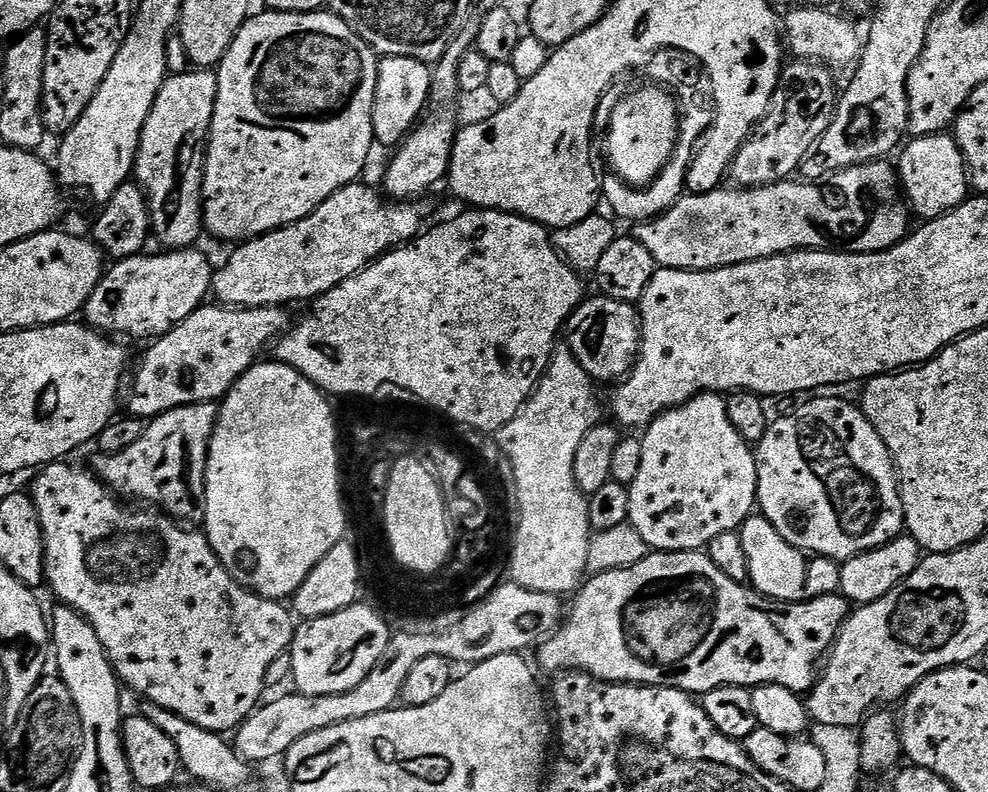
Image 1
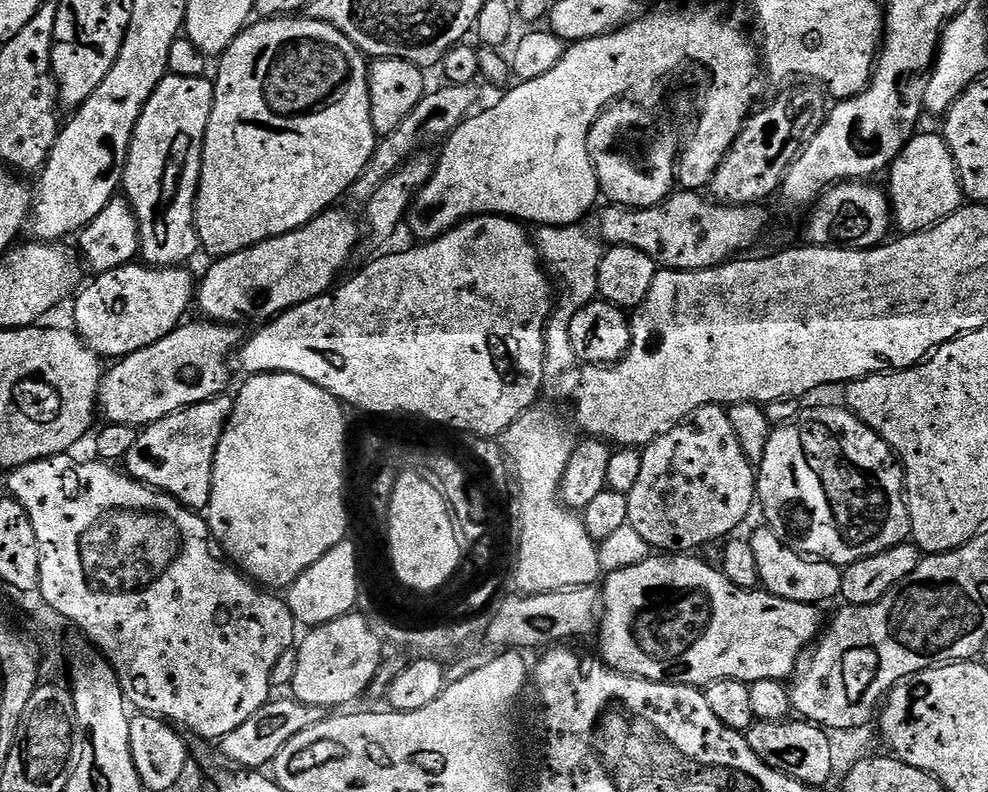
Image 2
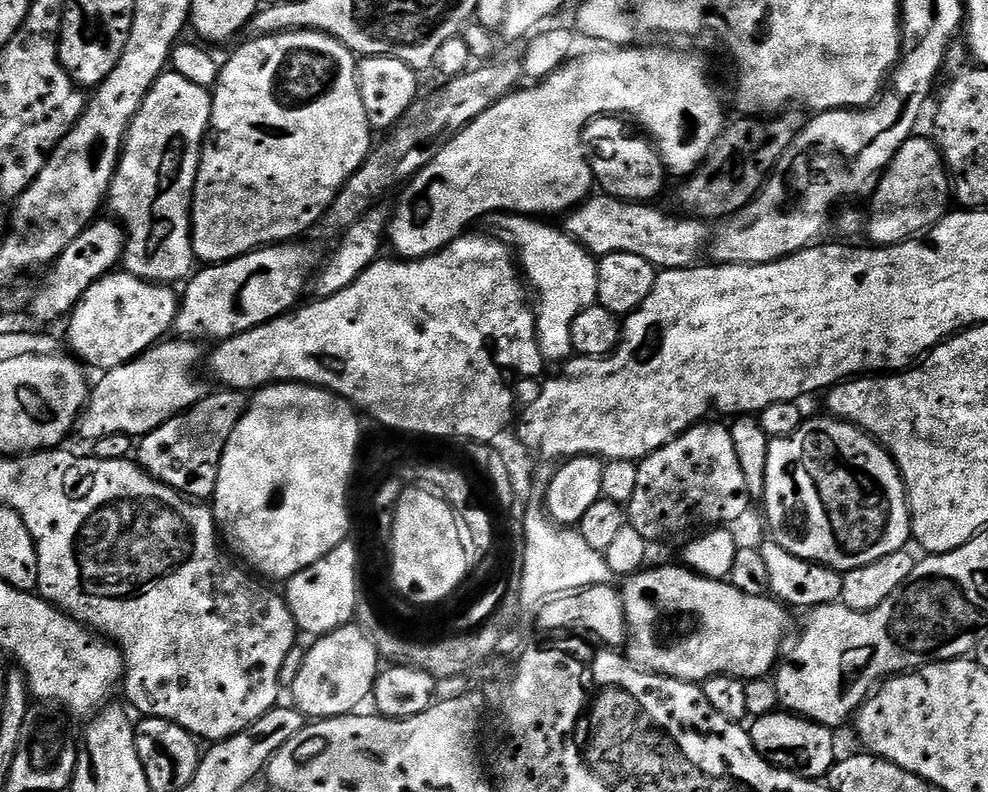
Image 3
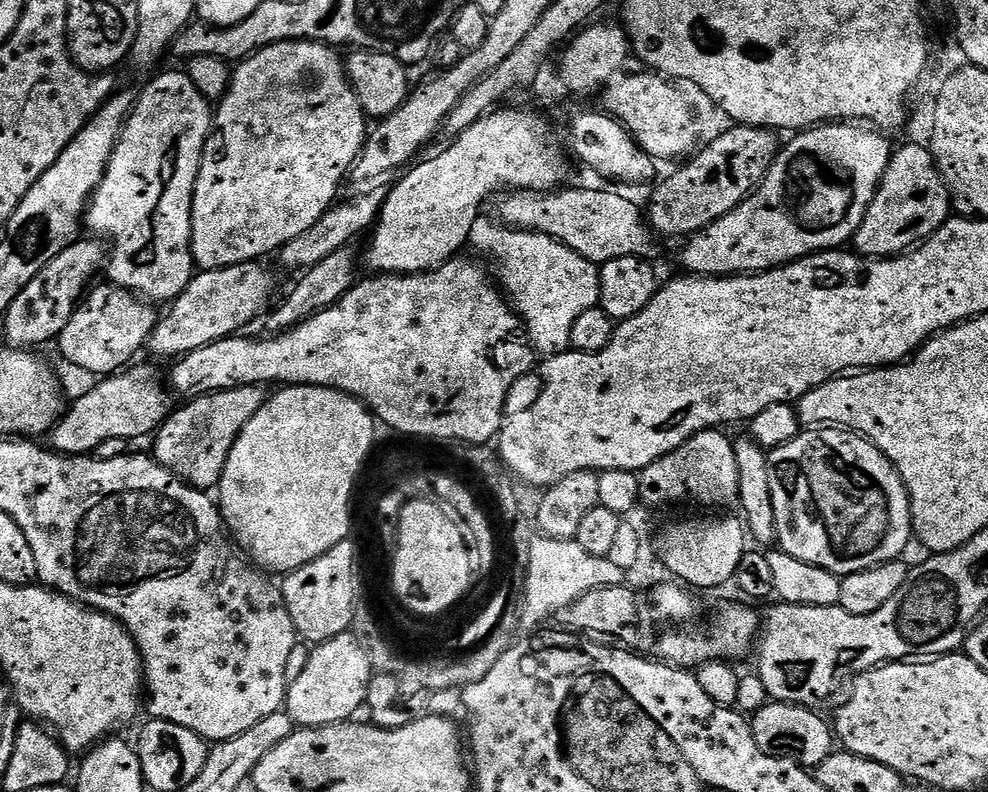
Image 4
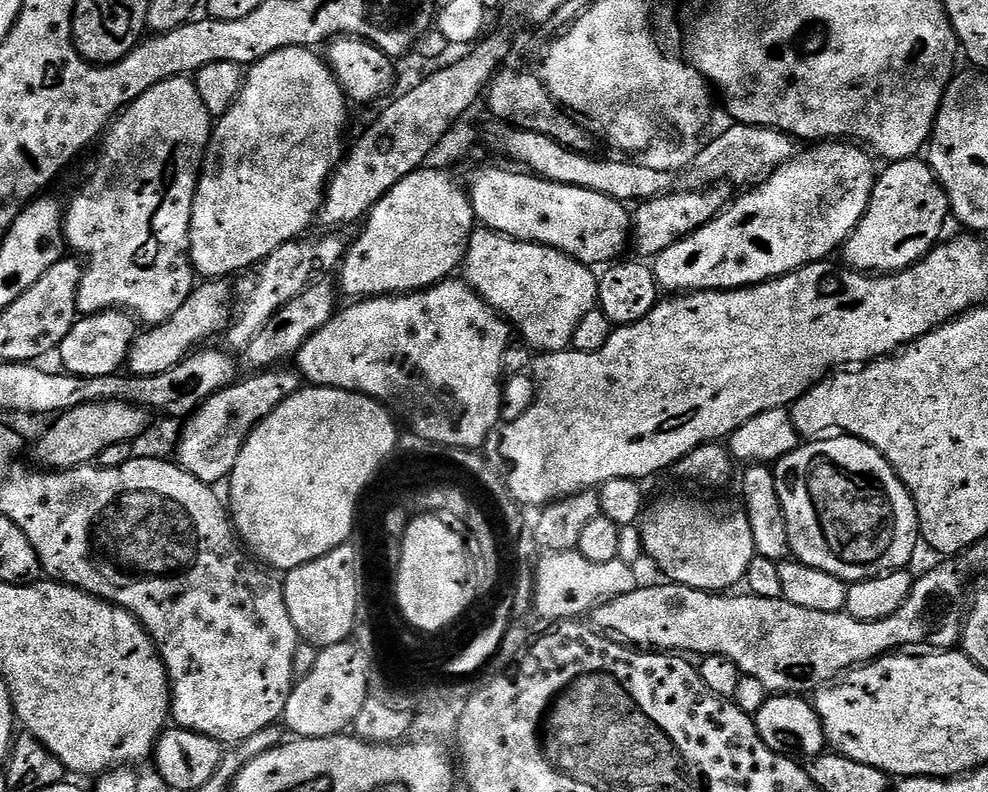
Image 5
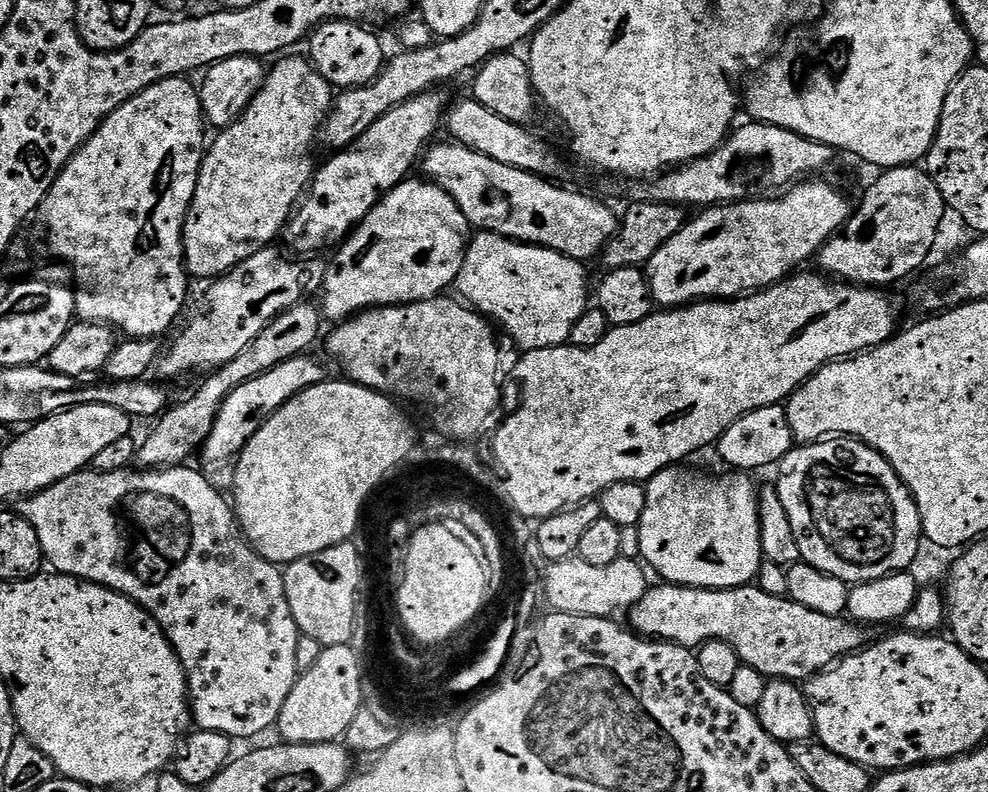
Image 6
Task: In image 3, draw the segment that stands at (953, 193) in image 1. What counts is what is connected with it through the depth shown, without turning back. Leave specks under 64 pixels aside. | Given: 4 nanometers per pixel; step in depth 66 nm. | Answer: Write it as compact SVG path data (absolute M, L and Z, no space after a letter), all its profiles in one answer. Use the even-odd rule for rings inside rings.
M913 135L898 150L890 166L880 177L880 185L871 197L872 216L868 220L866 236L876 246L901 244L904 240L923 237L943 216L948 215L950 205L950 173L944 157L931 139L923 140Z

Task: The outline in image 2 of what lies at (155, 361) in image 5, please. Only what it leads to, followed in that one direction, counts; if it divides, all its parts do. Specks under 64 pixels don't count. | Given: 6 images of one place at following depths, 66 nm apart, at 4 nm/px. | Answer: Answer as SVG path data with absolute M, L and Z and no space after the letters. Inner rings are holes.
M336 211L323 212L298 230L264 240L261 244L250 246L233 256L219 257L213 263L216 265L205 274L204 281L201 284L199 281L198 291L194 296L198 308L200 304L201 310L204 311L201 313L215 323L240 326L243 325L243 320L267 322L281 312L297 308L302 302L310 302L324 295L337 283L336 275L347 266L352 252L354 256L362 240L362 228L358 220L356 225L356 220L350 213Z

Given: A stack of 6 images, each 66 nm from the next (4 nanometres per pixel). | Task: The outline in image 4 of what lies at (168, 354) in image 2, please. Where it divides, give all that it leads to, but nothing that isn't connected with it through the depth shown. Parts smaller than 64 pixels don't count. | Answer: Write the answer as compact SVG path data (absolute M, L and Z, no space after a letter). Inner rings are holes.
M139 364L129 367L119 374L101 379L85 396L78 397L73 404L71 401L70 407L61 415L59 424L50 433L51 447L65 456L82 456L95 453L96 448L102 446L102 442L110 442L110 438L122 438L135 442L139 436L150 435L149 437L151 437L170 415L170 407L168 408L170 392L165 381L164 384L160 381L159 374L150 365Z

